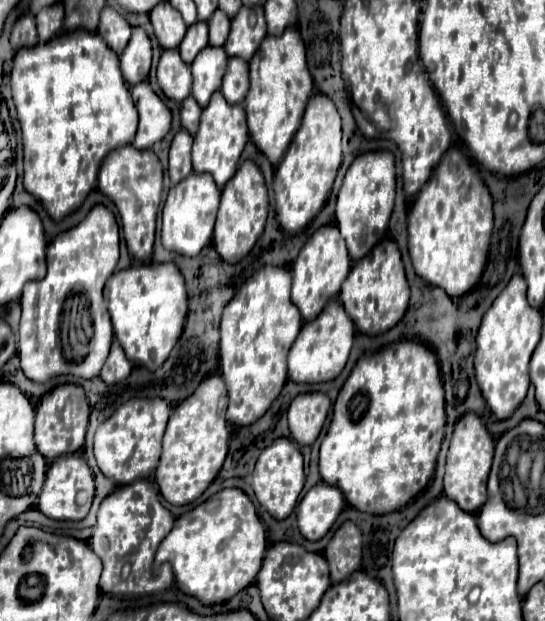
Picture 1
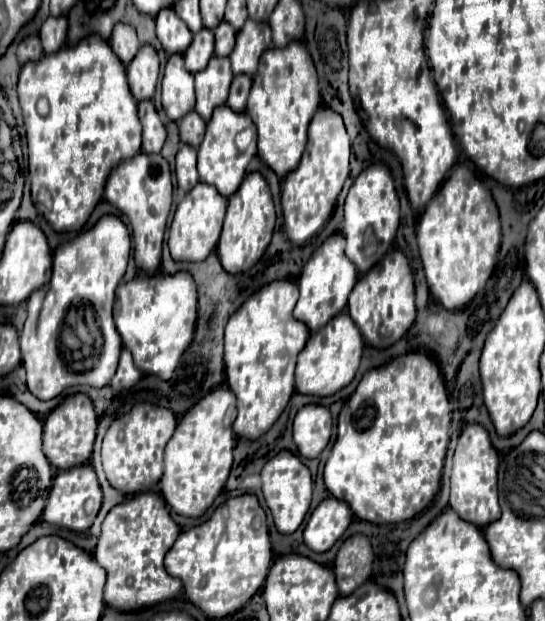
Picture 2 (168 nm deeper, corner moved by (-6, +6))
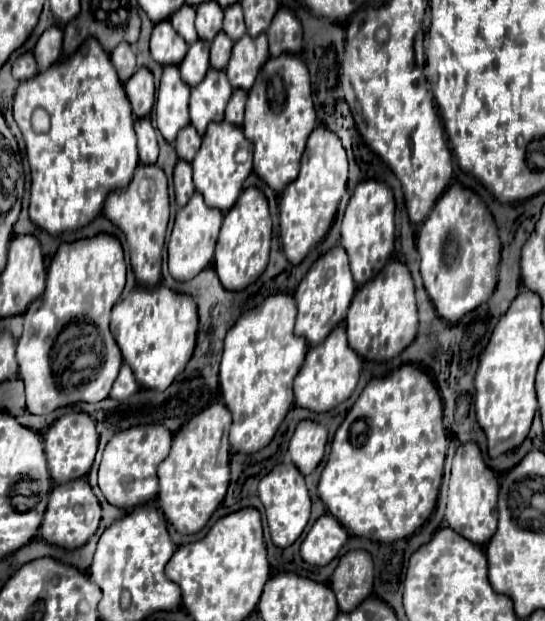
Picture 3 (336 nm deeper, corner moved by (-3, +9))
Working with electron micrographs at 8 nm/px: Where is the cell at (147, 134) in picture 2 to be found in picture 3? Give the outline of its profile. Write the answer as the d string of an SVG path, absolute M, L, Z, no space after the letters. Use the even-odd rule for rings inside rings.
M149 117L135 119L135 133L137 133L137 143L139 143L139 163L155 163L159 145L157 145L151 119Z

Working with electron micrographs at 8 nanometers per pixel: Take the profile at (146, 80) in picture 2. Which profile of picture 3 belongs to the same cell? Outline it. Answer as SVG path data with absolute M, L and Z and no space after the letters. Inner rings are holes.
M139 67L131 79L125 83L125 93L131 101L133 113L137 117L149 115L153 101L155 101L155 87L153 87L153 73L147 67Z

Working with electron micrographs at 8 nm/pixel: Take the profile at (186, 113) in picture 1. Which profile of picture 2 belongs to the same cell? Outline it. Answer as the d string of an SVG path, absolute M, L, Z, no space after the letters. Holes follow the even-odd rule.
M196 112L186 114L186 118L182 118L178 122L178 130L180 130L180 140L182 144L188 144L192 148L198 148L202 144L204 138L204 122Z

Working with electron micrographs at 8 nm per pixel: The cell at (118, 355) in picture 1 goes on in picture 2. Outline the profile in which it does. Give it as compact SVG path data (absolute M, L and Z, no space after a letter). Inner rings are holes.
M122 350L120 354L120 364L116 370L116 376L112 378L112 390L126 390L132 388L138 380L142 378L142 374L138 374L138 368L134 366L132 358L130 358L130 350Z

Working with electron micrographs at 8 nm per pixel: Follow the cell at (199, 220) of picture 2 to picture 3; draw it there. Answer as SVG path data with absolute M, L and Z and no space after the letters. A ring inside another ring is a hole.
M195 193L189 199L189 203L177 211L173 233L171 233L171 239L169 239L169 245L167 245L169 273L171 273L173 279L187 281L187 279L195 277L201 269L211 265L221 223L223 223L223 213L219 209L207 207L205 201L203 201L203 195L199 195L199 193Z

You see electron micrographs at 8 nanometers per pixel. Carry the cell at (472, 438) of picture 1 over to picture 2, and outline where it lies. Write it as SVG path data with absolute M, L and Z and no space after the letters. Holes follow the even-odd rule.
M466 426L458 438L452 466L452 490L450 490L450 508L466 522L484 528L500 518L498 506L498 452L492 448L488 432L478 426Z

